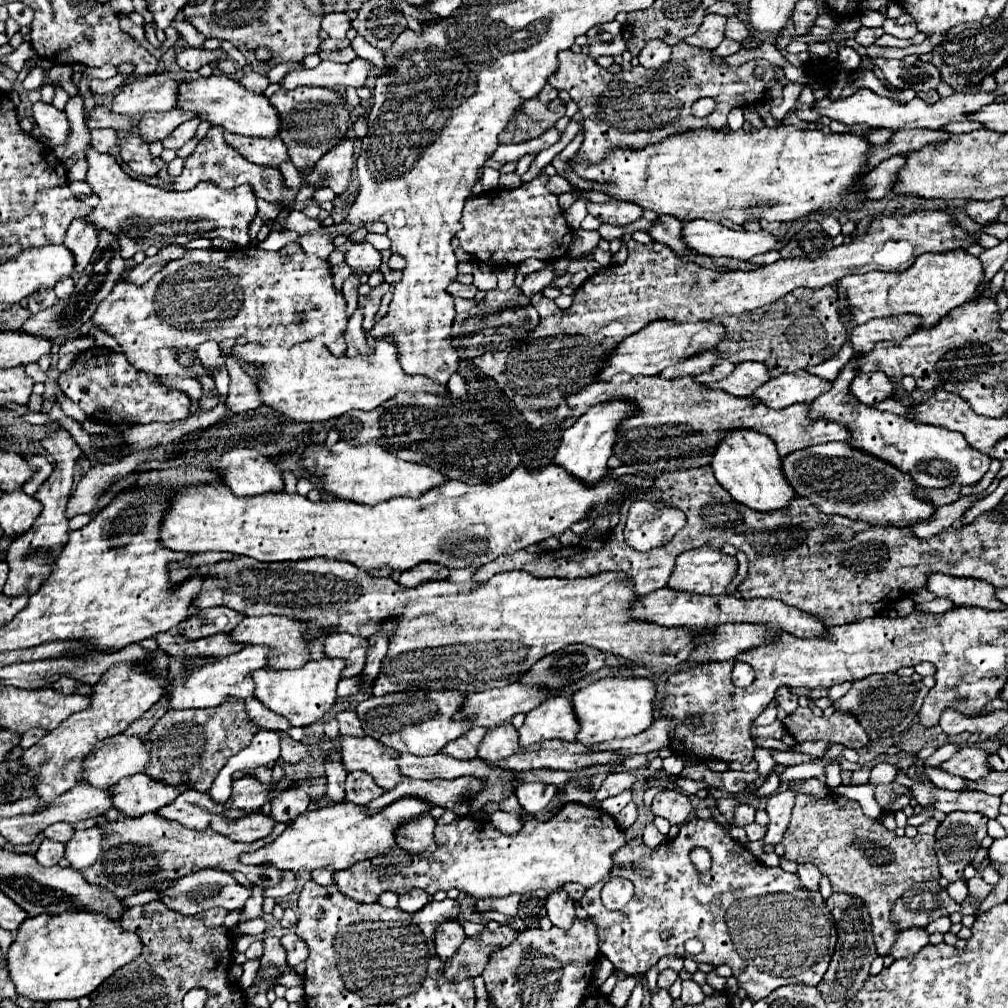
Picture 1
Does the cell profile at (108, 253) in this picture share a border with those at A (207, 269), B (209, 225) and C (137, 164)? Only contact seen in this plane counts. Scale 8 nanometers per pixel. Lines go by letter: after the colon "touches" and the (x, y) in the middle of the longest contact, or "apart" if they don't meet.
A: touches (104, 298)
B: touches (115, 241)
C: apart

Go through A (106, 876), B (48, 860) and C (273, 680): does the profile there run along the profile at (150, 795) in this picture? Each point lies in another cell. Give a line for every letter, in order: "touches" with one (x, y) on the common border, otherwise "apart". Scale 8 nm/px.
A: touches (142, 815)
B: apart
C: apart

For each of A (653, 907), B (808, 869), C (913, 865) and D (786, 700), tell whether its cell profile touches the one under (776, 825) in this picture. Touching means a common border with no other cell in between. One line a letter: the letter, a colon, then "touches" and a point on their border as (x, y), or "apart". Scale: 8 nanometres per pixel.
A: touches (749, 850)
B: apart
C: touches (790, 817)
D: apart

